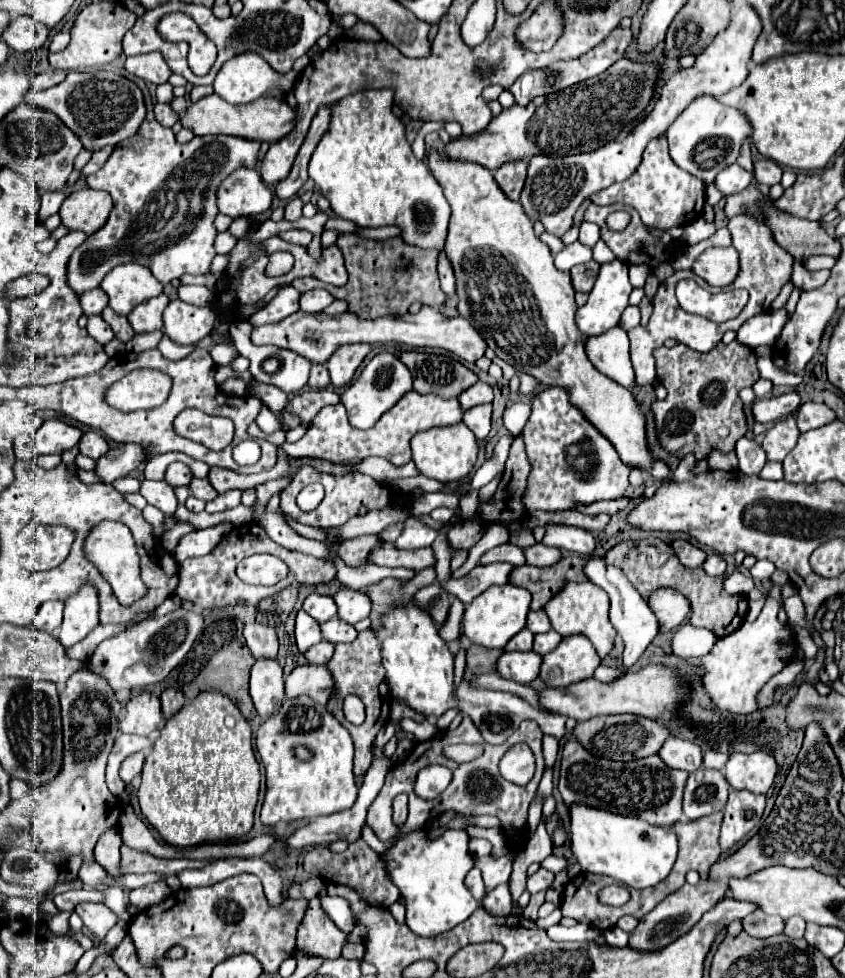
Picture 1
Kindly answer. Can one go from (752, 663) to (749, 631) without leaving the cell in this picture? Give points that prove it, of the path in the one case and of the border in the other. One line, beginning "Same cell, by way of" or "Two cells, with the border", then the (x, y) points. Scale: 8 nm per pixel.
Same cell, by way of (751, 647)

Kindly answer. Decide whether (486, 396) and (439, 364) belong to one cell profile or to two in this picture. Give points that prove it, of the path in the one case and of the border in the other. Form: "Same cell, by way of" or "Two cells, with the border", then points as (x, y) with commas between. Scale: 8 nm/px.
Two cells, with the border (457, 398), (464, 390), (467, 390), (479, 381)

